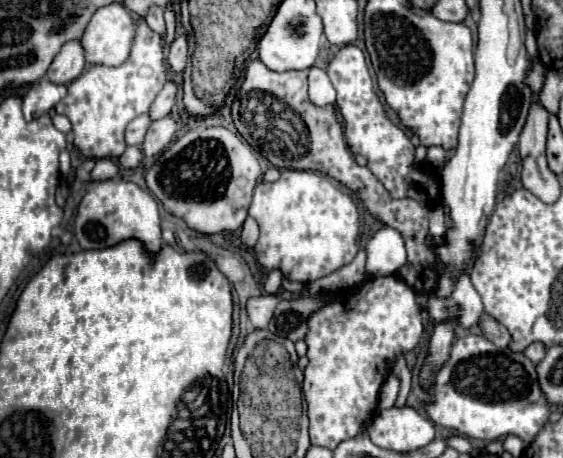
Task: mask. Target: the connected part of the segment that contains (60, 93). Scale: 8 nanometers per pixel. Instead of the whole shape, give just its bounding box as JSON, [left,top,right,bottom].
[24,77,66,121]

